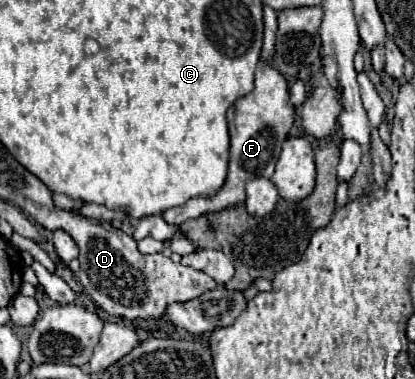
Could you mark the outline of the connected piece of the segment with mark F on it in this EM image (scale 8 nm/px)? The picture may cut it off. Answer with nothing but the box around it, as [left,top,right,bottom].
[161,61,295,227]

